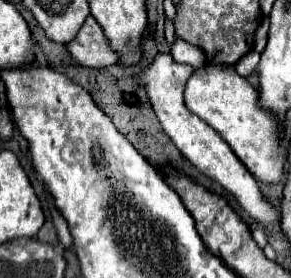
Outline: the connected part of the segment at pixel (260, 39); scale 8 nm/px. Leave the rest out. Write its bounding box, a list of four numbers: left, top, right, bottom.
[255,17,269,51]

